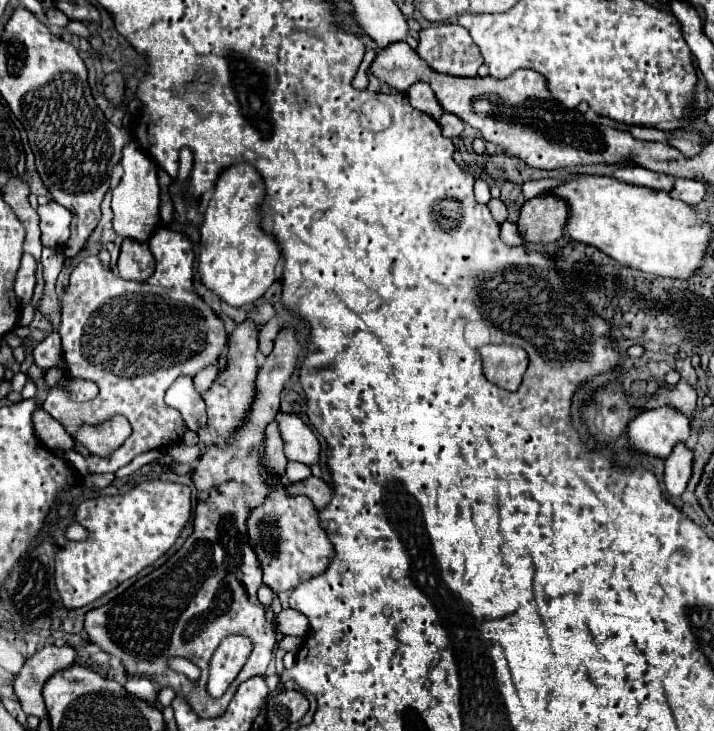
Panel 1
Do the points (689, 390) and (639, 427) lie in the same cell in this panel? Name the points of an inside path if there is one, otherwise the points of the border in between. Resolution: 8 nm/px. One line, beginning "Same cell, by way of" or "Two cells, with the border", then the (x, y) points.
Two cells, with the border (643, 409), (649, 410), (669, 406), (673, 407), (673, 409), (678, 409), (681, 413), (685, 413), (685, 415), (692, 416)

